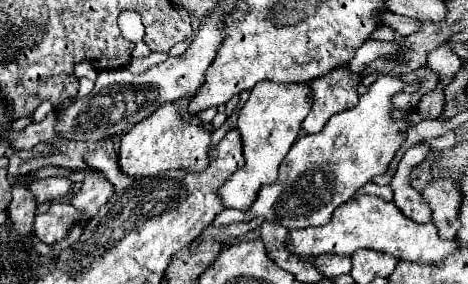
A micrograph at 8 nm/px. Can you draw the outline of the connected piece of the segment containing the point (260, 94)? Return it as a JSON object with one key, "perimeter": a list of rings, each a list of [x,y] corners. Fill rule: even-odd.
{"perimeter":[[[261,80],[249,94],[245,106],[239,112],[237,128],[243,140],[245,166],[237,170],[219,190],[225,208],[245,208],[257,196],[261,184],[271,184],[277,178],[277,168],[289,148],[293,146],[301,122],[313,106],[311,86],[307,82],[271,82]]]}

